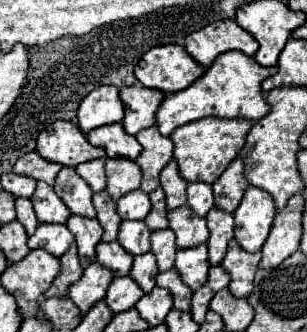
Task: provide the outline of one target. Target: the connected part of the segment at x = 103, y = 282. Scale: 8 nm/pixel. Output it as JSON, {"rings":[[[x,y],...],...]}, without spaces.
{"rings":[[[92,262],[84,270],[82,278],[78,282],[74,282],[74,286],[68,292],[68,298],[80,308],[82,314],[86,314],[98,300],[104,298],[112,278],[114,278],[114,274],[106,266]]]}

